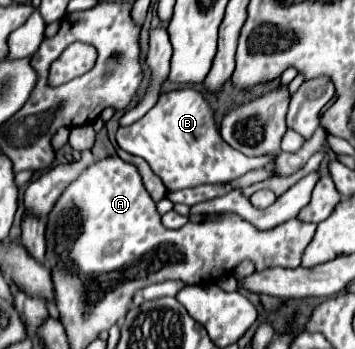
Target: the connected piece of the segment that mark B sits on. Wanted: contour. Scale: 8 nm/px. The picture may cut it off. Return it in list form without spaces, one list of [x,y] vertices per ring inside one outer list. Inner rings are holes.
[[[178,88],[160,94],[156,106],[132,126],[122,126],[116,134],[122,150],[144,158],[164,186],[172,190],[194,188],[200,184],[226,184],[250,170],[260,170],[276,160],[272,156],[244,156],[220,136],[216,112],[198,88]]]

